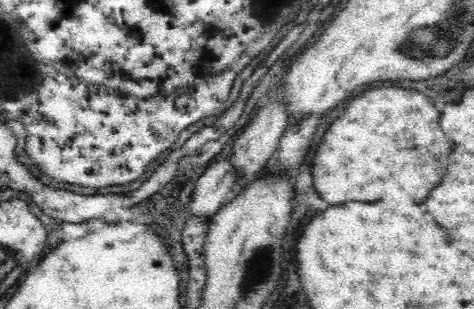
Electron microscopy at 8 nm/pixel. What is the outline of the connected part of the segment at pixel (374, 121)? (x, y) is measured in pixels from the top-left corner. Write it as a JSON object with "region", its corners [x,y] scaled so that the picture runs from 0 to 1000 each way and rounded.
{"region":[[[785,288],[764,314],[747,320],[730,346],[722,379],[696,405],[679,463],[667,482],[656,557],[669,631],[692,663],[722,663],[730,650],[789,657],[810,644],[810,592],[819,592],[823,573],[835,579],[840,566],[840,605],[857,618],[857,631],[865,631],[869,650],[890,657],[903,638],[903,625],[928,592],[945,540],[949,463],[924,405],[924,379],[928,366],[903,327],[903,314],[869,288]]]}

